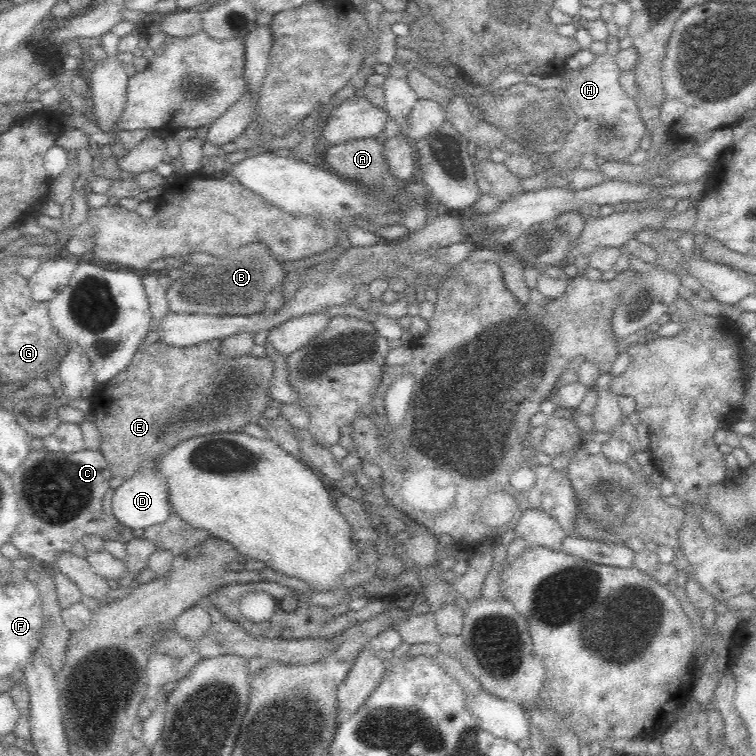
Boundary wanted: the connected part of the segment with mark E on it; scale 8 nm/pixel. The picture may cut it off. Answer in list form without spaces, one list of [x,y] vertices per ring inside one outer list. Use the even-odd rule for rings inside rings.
[[[218,340],[195,346],[176,348],[164,342],[152,346],[142,344],[132,362],[120,374],[110,378],[93,394],[94,424],[101,434],[100,452],[110,465],[112,477],[129,480],[150,459],[165,455],[176,444],[188,440],[186,436],[204,436],[214,432],[236,432],[246,424],[256,424],[264,412],[274,405],[269,392],[274,362],[266,355],[228,356],[222,353]]]

